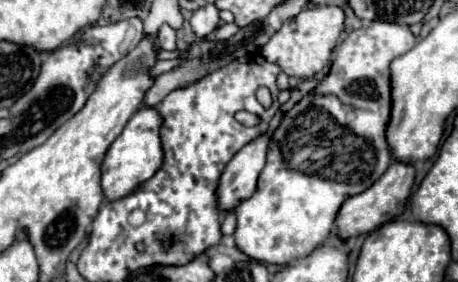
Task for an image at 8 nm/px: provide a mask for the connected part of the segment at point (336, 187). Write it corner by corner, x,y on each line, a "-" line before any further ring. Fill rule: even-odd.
374,21
372,25
356,29
344,37
342,45
336,47
336,59
330,71
326,73
322,83
314,89
314,97
328,97
328,95
338,97
344,105
348,105
348,109
352,109
352,117
342,125
328,123
328,111
316,107
316,103
312,101
312,93
306,95
284,115
280,127
274,131
270,139
268,147
270,155
266,159
266,169
258,177
254,195
236,207
238,223
234,231
234,241
244,255
248,255
258,263
272,263
272,265
288,265
294,259
310,255
332,233
340,205
348,197
358,195
370,185
374,185
384,175
384,171
390,165
390,149
384,137
390,113
388,67
392,59
410,51
414,45
416,37
410,33
406,25
396,25
388,21
-
334,127
342,127
340,129
342,135
332,135

